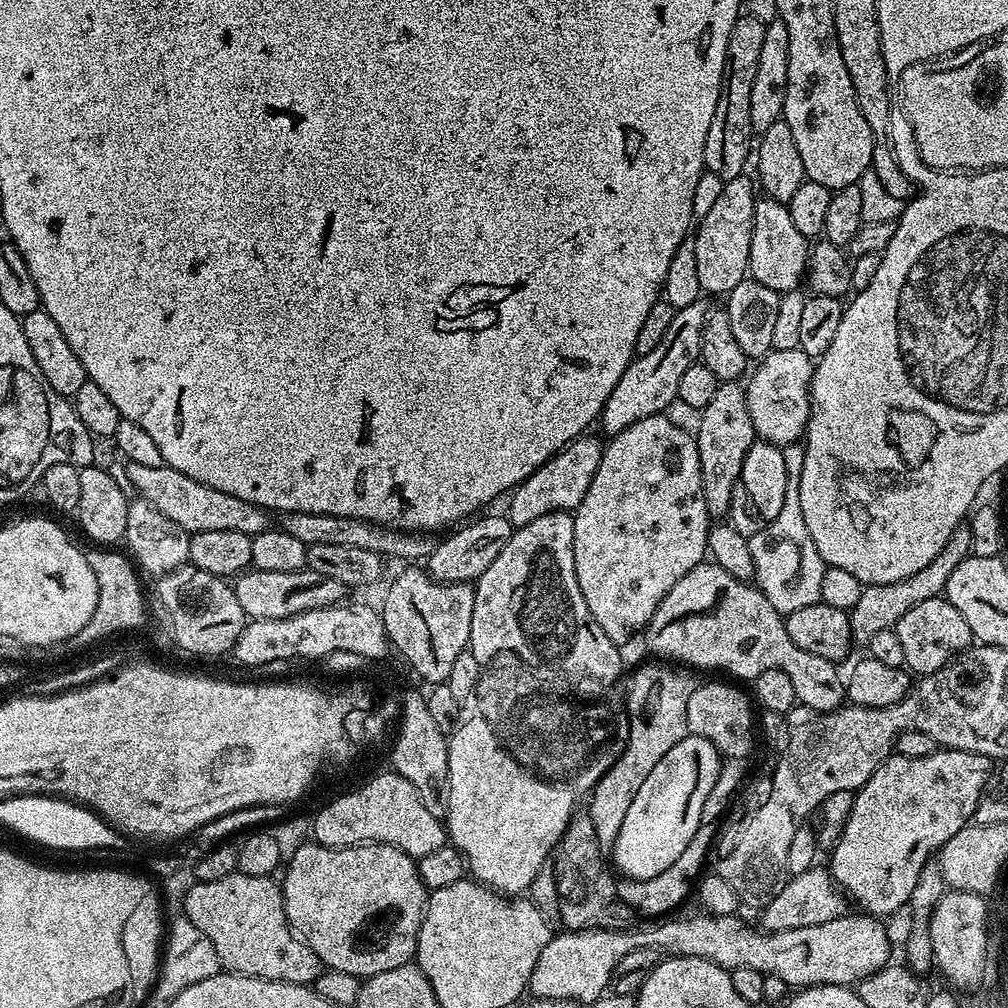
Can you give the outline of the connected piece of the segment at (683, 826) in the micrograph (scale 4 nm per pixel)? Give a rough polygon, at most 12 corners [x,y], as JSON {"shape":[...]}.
{"shape":[[690,734],[634,794],[610,848],[658,878],[702,824],[720,751]]}

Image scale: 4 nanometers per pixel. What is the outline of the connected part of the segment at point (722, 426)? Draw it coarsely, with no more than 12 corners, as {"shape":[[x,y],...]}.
{"shape":[[721,382],[694,428],[709,517],[727,517],[758,438],[745,385]]}

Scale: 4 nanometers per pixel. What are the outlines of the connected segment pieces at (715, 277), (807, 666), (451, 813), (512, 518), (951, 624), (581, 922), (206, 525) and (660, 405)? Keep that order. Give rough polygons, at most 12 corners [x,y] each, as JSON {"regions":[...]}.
{"regions":[[[725,180],[695,225],[698,282],[727,294],[748,276],[758,188]],[[694,566],[643,629],[660,662],[755,681],[797,701],[846,700],[835,663],[794,646],[755,583]],[[483,716],[447,737],[446,836],[508,898],[553,855],[546,782]],[[585,434],[512,489],[513,529],[572,512],[586,498],[605,441]],[[944,596],[906,610],[894,630],[905,665],[936,672],[974,640]],[[591,830],[554,852],[567,931],[624,929],[636,913],[600,868]],[[127,462],[139,499],[186,533],[270,528],[269,509],[164,464]],[[704,302],[676,309],[600,411],[614,437],[677,403],[700,359]]]}

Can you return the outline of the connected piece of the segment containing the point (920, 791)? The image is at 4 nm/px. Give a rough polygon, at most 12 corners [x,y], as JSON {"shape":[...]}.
{"shape":[[893,754],[856,792],[830,871],[903,909],[968,827],[994,761]]}

